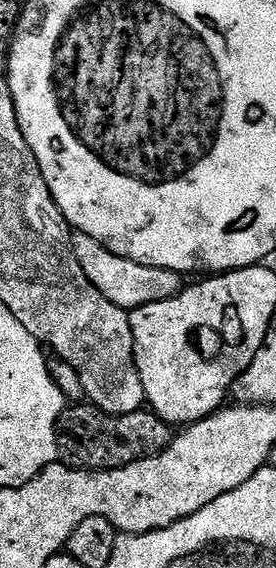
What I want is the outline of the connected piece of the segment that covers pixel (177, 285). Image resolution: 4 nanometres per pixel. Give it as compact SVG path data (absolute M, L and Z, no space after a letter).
M74 232L72 239L76 262L80 262L84 274L88 274L88 282L92 282L92 286L96 286L96 290L100 290L100 294L104 294L104 298L108 298L108 302L116 306L133 310L148 302L160 302L164 298L172 298L183 290L184 276L181 272L144 266L140 262L120 258L120 254L112 254L112 250L96 242L96 238L88 238L88 234L83 232Z

